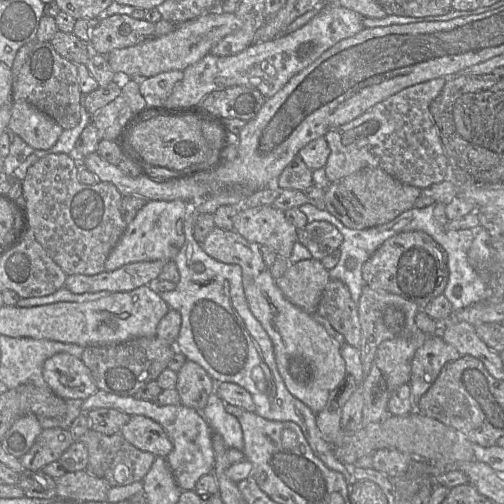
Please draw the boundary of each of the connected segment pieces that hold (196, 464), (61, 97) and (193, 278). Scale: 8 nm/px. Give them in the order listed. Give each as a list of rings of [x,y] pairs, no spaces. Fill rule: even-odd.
[[[98,389],[93,395],[83,400],[82,413],[96,408],[112,408],[130,416],[142,415],[159,423],[173,444],[172,451],[165,457],[177,485],[182,491],[192,491],[197,481],[210,474],[215,466],[215,454],[212,445],[212,430],[201,412],[179,405],[160,406],[154,401],[143,401],[135,397],[119,396]]]
[[[37,41],[14,79],[13,100],[31,103],[67,130],[80,121],[80,97],[77,65],[62,57],[51,42]]]
[[[226,187],[201,201],[190,203],[190,212],[184,221],[185,241],[173,259],[179,272],[179,282],[174,290],[157,294],[168,304],[170,309],[180,313],[181,328],[176,340],[177,351],[180,351],[187,360],[199,364],[215,382],[235,383],[247,390],[253,398],[255,413],[259,416],[268,420],[296,423],[301,428],[315,456],[329,469],[341,473],[347,479],[350,486],[353,482],[350,466],[339,461],[334,455],[332,444],[323,439],[316,425],[316,414],[303,402],[295,398],[284,384],[283,378],[277,369],[273,343],[266,330],[249,309],[242,285],[241,267],[236,264],[224,264],[211,258],[193,237],[193,228],[197,216],[200,214],[214,214],[219,207],[224,205],[241,206],[244,200],[253,193],[248,187]]]

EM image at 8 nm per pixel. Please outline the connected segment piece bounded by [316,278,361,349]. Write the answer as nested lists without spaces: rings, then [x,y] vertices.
[[[329,279],[316,312],[328,320],[332,327],[344,337],[346,344],[360,349],[361,327],[358,308],[344,282]]]

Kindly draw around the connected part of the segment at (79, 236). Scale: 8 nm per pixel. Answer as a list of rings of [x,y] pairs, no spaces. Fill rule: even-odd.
[[[48,154],[29,167],[22,187],[30,227],[48,255],[68,276],[92,276],[105,271],[105,261],[127,224],[121,215],[123,195],[110,183],[80,183],[79,166],[75,155]]]

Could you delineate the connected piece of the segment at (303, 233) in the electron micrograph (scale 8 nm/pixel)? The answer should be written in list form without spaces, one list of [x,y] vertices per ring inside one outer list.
[[[314,221],[298,229],[298,242],[310,251],[313,258],[322,260],[340,247],[343,235],[327,221]]]

